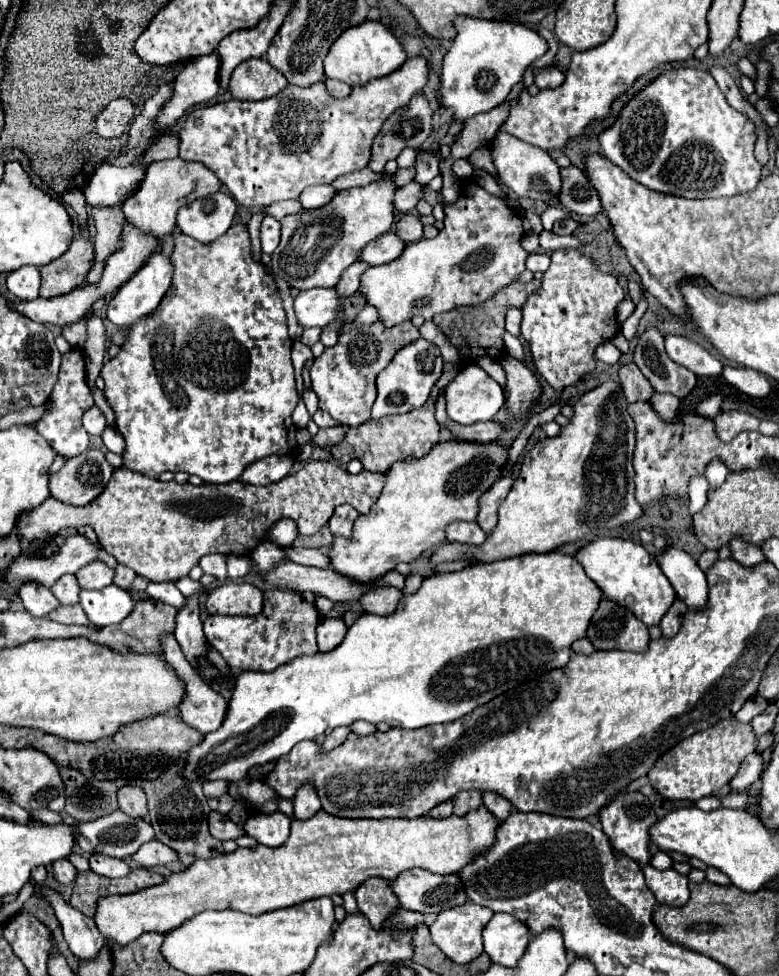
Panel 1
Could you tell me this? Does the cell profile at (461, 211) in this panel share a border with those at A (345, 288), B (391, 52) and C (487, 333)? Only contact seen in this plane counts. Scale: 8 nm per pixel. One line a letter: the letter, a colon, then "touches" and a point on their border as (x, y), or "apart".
A: touches (361, 278)
B: apart
C: touches (474, 305)

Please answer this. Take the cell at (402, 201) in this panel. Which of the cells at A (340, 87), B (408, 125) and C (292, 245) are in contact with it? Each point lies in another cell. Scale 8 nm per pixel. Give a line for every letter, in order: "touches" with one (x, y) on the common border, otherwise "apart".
A: apart
B: apart
C: touches (392, 202)

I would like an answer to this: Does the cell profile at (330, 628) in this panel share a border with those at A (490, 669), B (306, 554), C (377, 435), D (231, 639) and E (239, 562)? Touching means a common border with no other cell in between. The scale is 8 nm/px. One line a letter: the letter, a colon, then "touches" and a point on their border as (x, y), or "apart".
A: touches (336, 646)
B: apart
C: apart
D: touches (316, 636)
E: apart

